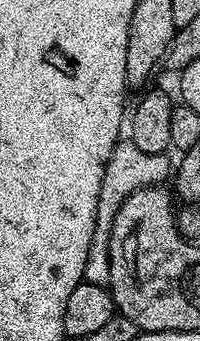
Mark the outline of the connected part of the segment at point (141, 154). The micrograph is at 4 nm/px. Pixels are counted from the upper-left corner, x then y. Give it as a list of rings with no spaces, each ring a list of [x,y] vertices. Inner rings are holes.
[[[130,142],[117,143],[106,166],[106,174],[102,174],[102,190],[98,190],[96,229],[94,230],[94,242],[90,246],[90,254],[86,258],[85,283],[107,285],[110,278],[108,243],[110,242],[114,216],[118,214],[118,210],[127,196],[134,194],[139,188],[149,188],[152,184],[160,184],[167,176],[169,179],[170,164],[168,168],[168,158],[167,155],[159,152],[138,150],[138,146],[134,146]]]

